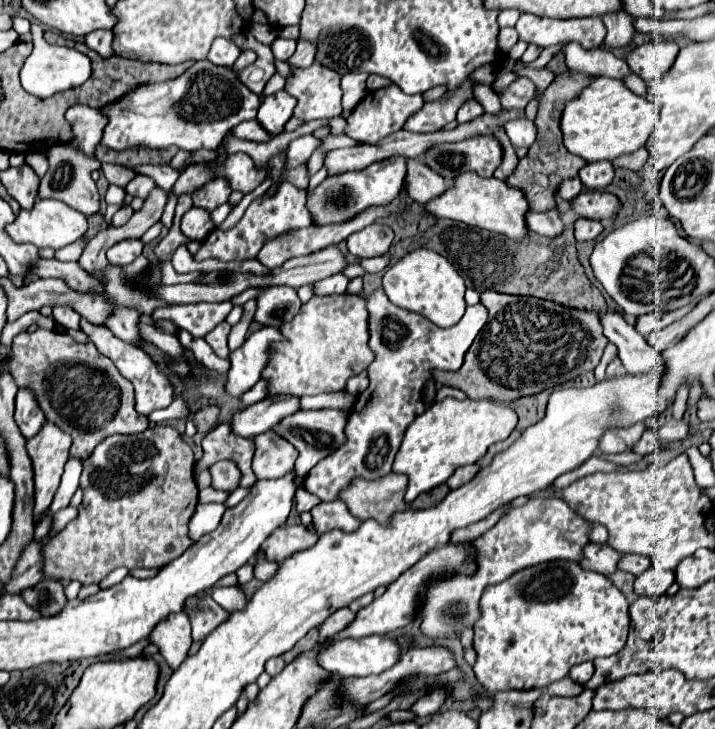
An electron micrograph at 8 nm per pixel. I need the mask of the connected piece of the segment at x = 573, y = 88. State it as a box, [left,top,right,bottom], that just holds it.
[507,70,595,212]

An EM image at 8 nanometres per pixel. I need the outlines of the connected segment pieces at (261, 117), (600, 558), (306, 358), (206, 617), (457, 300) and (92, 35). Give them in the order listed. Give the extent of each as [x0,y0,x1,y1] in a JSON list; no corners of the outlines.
[[257,90,297,136],[581,544,621,574],[263,294,375,396],[189,596,231,642],[383,248,465,328],[85,30,113,56]]

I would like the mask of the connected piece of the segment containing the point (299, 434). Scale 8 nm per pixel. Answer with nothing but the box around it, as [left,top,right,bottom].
[273,410,349,476]

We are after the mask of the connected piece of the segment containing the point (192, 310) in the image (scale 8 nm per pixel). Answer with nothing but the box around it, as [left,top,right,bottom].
[151,302,233,338]

